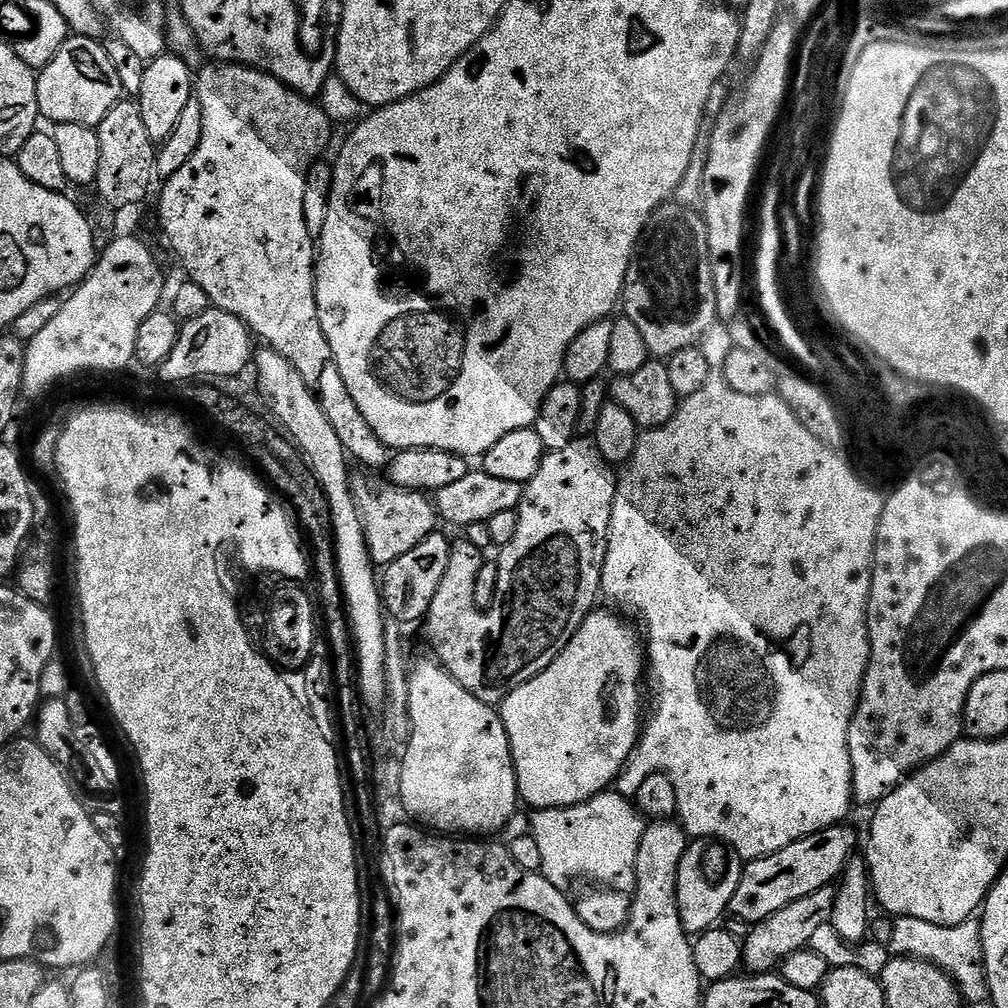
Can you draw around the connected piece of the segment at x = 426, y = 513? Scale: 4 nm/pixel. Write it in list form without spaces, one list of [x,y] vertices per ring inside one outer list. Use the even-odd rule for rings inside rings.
[[[364,480],[355,481],[354,484],[354,495],[356,504],[360,507],[368,549],[372,555],[372,563],[377,566],[393,564],[395,560],[402,558],[402,554],[410,554],[414,546],[421,544],[438,528],[435,503],[423,491],[387,487],[371,488]]]

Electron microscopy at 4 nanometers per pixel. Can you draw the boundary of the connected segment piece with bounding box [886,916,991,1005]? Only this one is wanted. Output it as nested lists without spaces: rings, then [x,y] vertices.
[[[899,916],[892,922],[892,932],[886,947],[893,957],[912,956],[916,960],[930,961],[939,966],[955,981],[965,1003],[986,1004],[989,994],[988,979],[985,976],[984,955],[982,954],[981,922],[979,917],[972,917],[958,926],[937,926],[920,918]]]

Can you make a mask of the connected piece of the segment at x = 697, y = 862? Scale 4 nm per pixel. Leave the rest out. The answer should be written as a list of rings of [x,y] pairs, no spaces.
[[[699,838],[689,843],[680,863],[676,887],[676,905],[685,932],[699,934],[721,923],[722,917],[728,912],[728,903],[734,898],[734,890],[738,890],[741,875],[742,861],[727,844]]]

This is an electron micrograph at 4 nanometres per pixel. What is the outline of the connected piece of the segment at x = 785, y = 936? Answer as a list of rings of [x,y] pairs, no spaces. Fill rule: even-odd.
[[[827,884],[822,886],[822,890],[814,890],[814,894],[806,894],[806,898],[798,898],[798,902],[790,902],[790,906],[782,906],[782,910],[774,910],[770,918],[753,924],[749,936],[742,941],[744,946],[743,967],[752,974],[768,974],[779,969],[788,956],[809,947],[818,927],[830,923],[835,897],[836,888]]]

